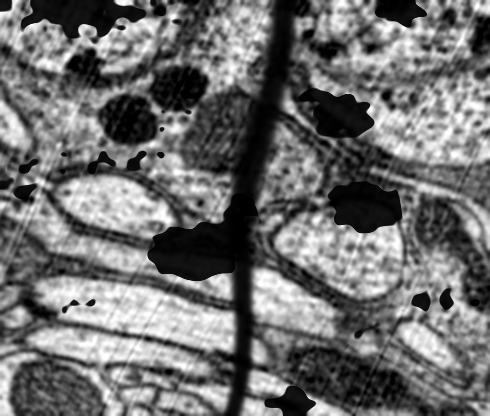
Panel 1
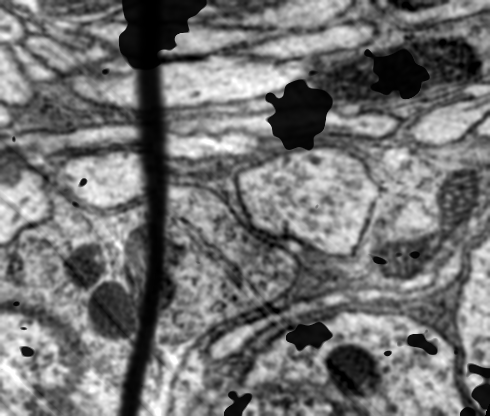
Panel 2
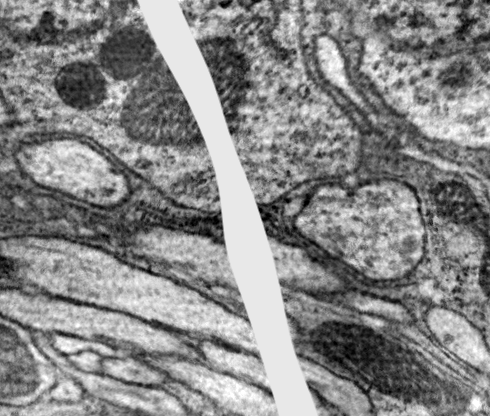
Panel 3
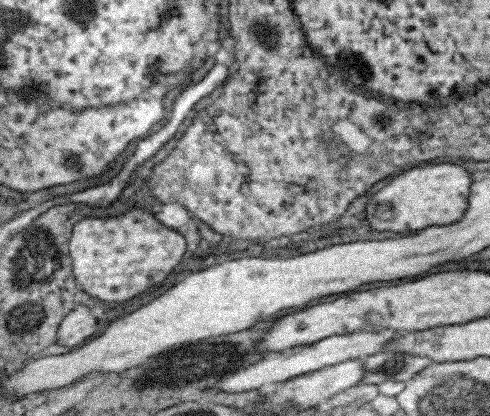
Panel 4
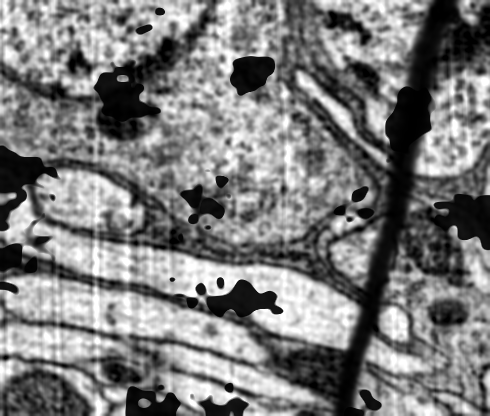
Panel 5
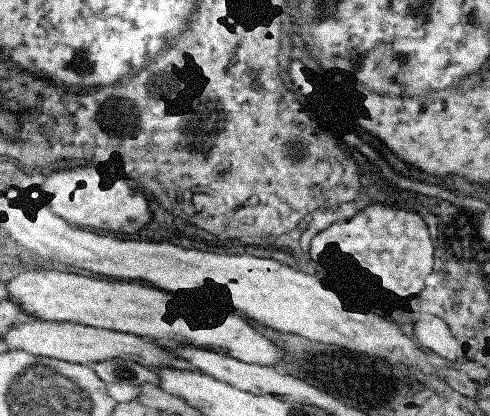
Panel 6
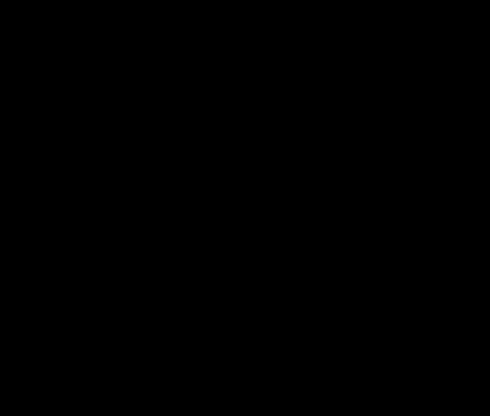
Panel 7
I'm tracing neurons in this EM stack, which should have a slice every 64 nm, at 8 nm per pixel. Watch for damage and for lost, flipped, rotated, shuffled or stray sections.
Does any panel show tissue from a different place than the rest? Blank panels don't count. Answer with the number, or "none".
none

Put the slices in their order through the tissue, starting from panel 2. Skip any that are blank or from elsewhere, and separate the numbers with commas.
2, 3, 1, 6, 5, 4

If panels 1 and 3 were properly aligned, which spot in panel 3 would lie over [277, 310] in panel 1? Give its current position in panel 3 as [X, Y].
[293, 285]

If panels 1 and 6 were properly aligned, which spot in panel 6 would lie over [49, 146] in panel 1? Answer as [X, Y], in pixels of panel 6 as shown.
[48, 144]

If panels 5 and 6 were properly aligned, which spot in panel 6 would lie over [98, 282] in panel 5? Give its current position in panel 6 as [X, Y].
[98, 279]

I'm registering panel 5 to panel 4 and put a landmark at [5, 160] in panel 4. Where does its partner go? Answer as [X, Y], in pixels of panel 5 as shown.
[456, 152]

